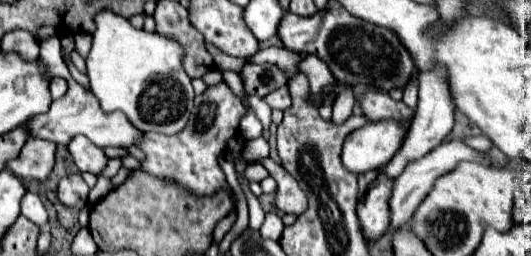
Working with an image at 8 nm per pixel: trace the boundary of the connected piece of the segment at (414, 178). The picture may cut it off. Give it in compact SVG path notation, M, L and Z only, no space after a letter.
M448 141L448 143L442 143L442 147L432 149L426 157L422 157L418 161L410 161L410 165L406 165L406 169L402 171L402 175L398 175L396 181L394 181L394 191L392 191L392 197L390 197L390 211L392 211L390 231L406 225L412 219L414 209L418 209L418 205L426 199L426 195L434 187L434 181L438 177L454 171L460 161L472 161L472 163L482 163L486 167L494 167L492 159L484 151L476 151L476 149L468 147L464 141Z

